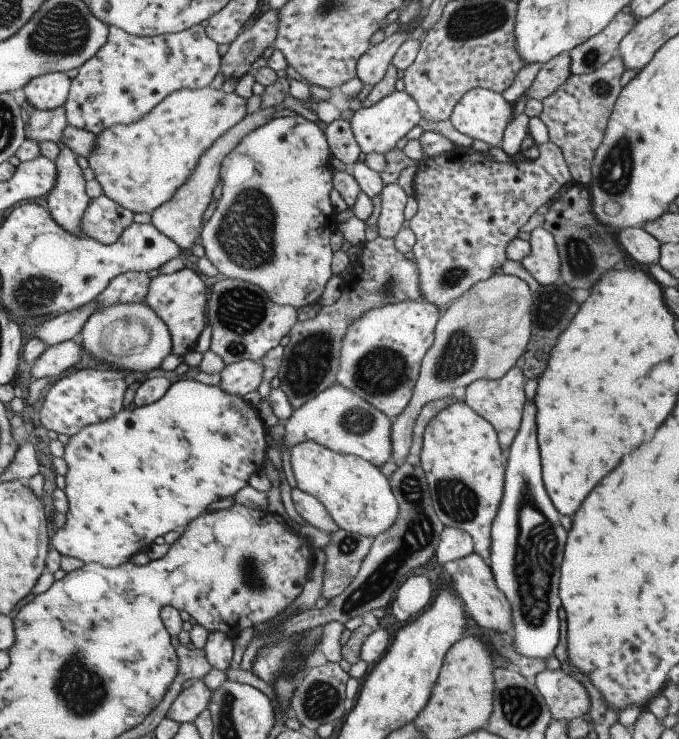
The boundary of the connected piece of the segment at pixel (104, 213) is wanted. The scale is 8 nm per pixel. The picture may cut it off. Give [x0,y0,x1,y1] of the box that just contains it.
[81,194,133,245]

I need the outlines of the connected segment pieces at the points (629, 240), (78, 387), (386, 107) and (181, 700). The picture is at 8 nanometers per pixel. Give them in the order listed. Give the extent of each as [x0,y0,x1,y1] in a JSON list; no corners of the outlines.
[[618,227,661,269],[40,367,127,436],[351,90,421,154],[166,679,212,723]]

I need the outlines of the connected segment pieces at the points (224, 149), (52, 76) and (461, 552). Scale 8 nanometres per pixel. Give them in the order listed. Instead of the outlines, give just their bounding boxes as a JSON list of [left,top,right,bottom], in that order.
[[151,105,284,249],[24,72,71,110],[436,527,473,564]]

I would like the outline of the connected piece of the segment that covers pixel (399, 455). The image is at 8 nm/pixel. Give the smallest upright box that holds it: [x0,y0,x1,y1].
[391,273,533,467]

